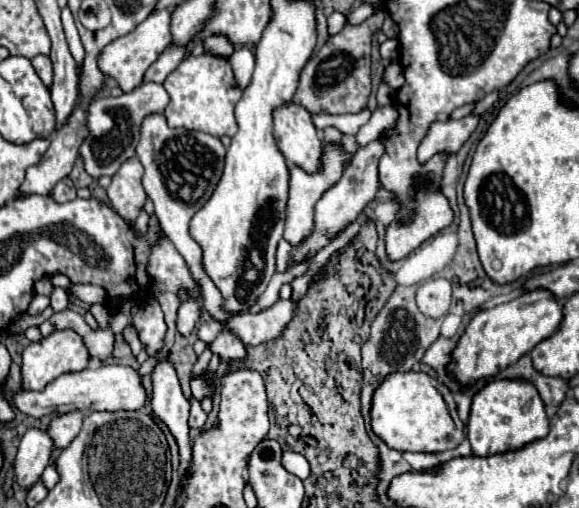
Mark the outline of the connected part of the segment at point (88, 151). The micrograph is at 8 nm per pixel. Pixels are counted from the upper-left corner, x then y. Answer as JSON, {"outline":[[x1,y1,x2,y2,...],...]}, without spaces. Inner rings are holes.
{"outline":[[141,82,135,90,121,94,119,98,113,96,99,96,89,106,89,138,81,144,81,156,85,160,85,170,93,178,99,176,113,176,121,164,135,156,135,148,139,142,141,124,149,114,161,114,169,104,169,94,165,92,163,84,155,82]]}

